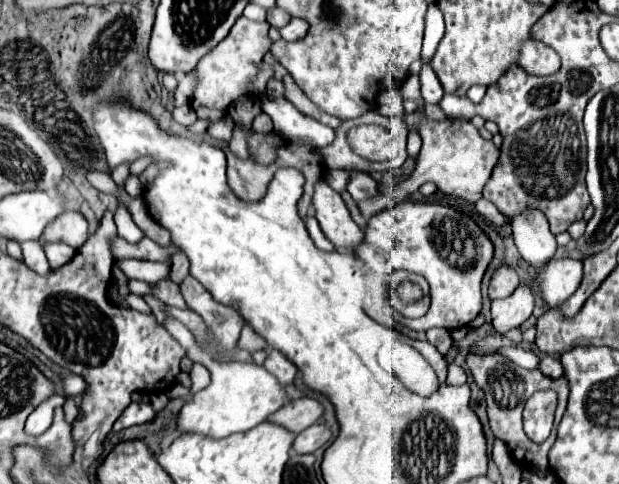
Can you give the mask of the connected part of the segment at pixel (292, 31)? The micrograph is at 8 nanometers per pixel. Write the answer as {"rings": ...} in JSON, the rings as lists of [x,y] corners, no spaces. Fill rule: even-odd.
{"rings":[[[291,18],[291,22],[289,22],[287,26],[279,28],[279,32],[281,32],[281,38],[283,38],[283,40],[295,42],[295,40],[301,40],[301,38],[307,34],[307,28],[309,28],[309,24],[307,24],[305,20],[301,20],[301,18]]]}

